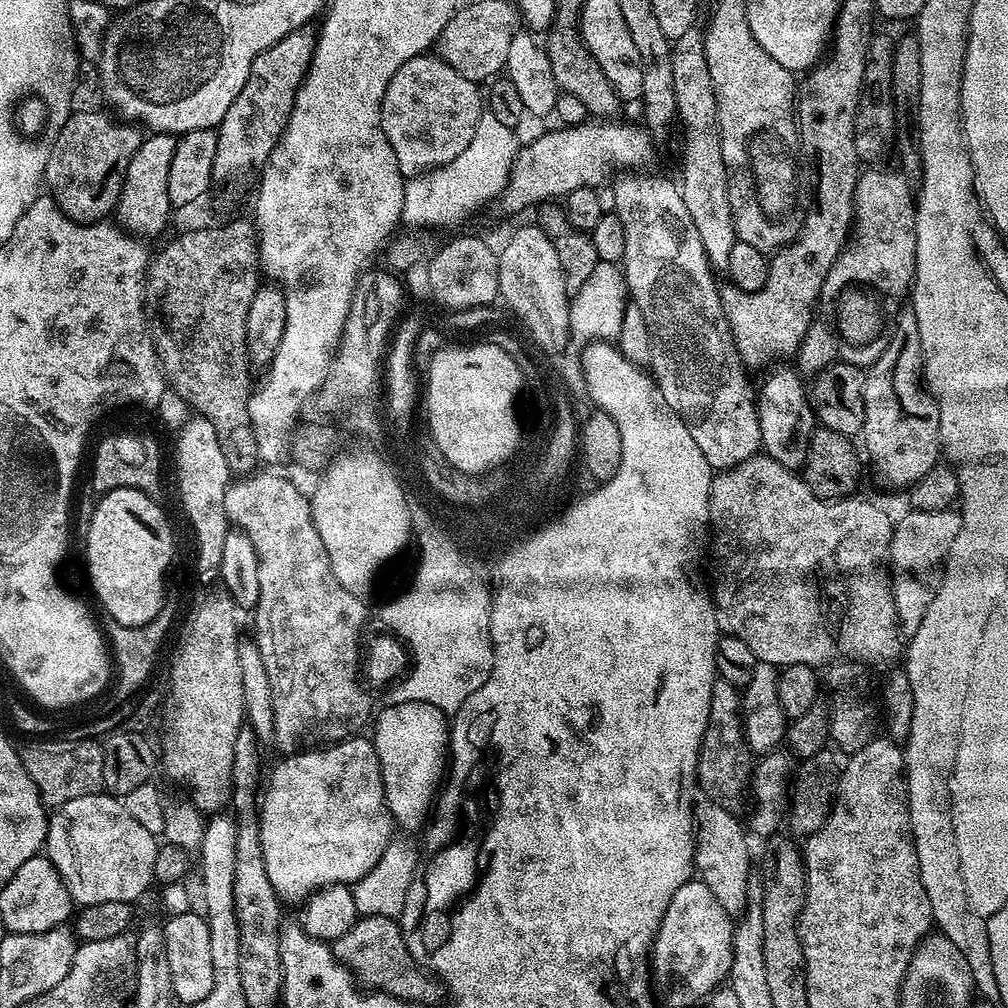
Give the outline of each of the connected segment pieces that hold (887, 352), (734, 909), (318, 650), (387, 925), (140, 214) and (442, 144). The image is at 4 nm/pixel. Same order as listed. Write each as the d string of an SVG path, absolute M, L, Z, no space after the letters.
M904 306L894 320L894 327L888 336L888 344L881 356L869 365L864 372L864 391L862 393L862 419L859 439L864 439L864 452L868 455L868 464L876 471L876 476L888 488L907 489L938 464L938 439L940 437L940 415L936 401L928 394L923 383L916 387L916 418L906 418L902 412L908 412L896 392L896 380L892 376L892 364L898 356L898 350L908 336L918 328L911 307Z
M705 796L696 806L693 805L693 836L695 838L695 858L693 865L698 879L710 888L710 893L717 899L728 915L736 918L748 904L748 840L744 837L744 828L713 797Z
M264 470L261 476L257 474L248 474L237 482L229 483L224 499L224 509L228 515L229 525L235 526L239 531L244 532L250 538L254 550L258 554L258 602L254 609L256 615L256 636L254 643L260 651L262 666L266 668L266 678L270 682L272 691L272 710L274 720L272 722L272 740L281 748L281 753L295 754L301 750L311 749L313 746L327 746L335 744L342 740L347 740L353 735L364 723L369 723L373 715L370 705L365 701L354 682L354 666L360 662L360 631L364 629L366 621L369 619L369 609L364 609L365 601L361 597L355 596L350 590L341 586L334 570L330 566L330 558L326 554L326 546L322 544L322 538L318 538L318 530L312 521L312 507L307 495L304 496L287 480L284 476L275 476L275 471Z
M360 916L356 924L350 926L346 934L342 934L342 938L331 941L332 955L353 977L358 978L361 985L365 984L363 985L365 989L396 996L410 1006L438 1003L440 996L442 1000L441 985L418 967L412 955L406 950L401 925L398 926L396 923L391 916Z
M172 134L149 136L152 136L149 140L148 137L141 139L135 154L130 158L124 172L124 184L120 188L120 200L114 209L119 227L140 238L158 235L168 224L168 212L173 211L166 194L166 174L170 174L170 158L176 149L177 137Z
M421 54L410 58L410 62L406 62L398 70L398 74L394 74L394 78L388 84L388 89L384 95L384 101L380 103L380 125L386 134L386 138L390 142L390 146L394 150L394 154L398 158L401 169L416 168L412 170L424 170L450 163L458 154L462 154L462 150L466 150L466 146L470 144L470 138L474 138L474 130L478 126L482 115L482 92L480 92L475 83L466 78L462 78L462 74L458 74L458 70L451 68L445 60L440 59L436 54Z

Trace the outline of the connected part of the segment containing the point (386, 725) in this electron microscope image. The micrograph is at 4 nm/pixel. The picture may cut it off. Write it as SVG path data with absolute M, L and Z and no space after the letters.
M404 700L375 713L376 729L370 739L376 745L384 783L384 803L397 825L420 824L429 819L434 797L446 772L446 753L450 748L450 724L446 713L426 702Z

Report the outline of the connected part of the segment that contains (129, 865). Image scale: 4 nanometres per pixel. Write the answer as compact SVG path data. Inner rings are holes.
M104 792L70 798L48 816L46 855L64 880L73 901L85 906L102 902L138 901L154 884L158 837L130 818L123 799Z

